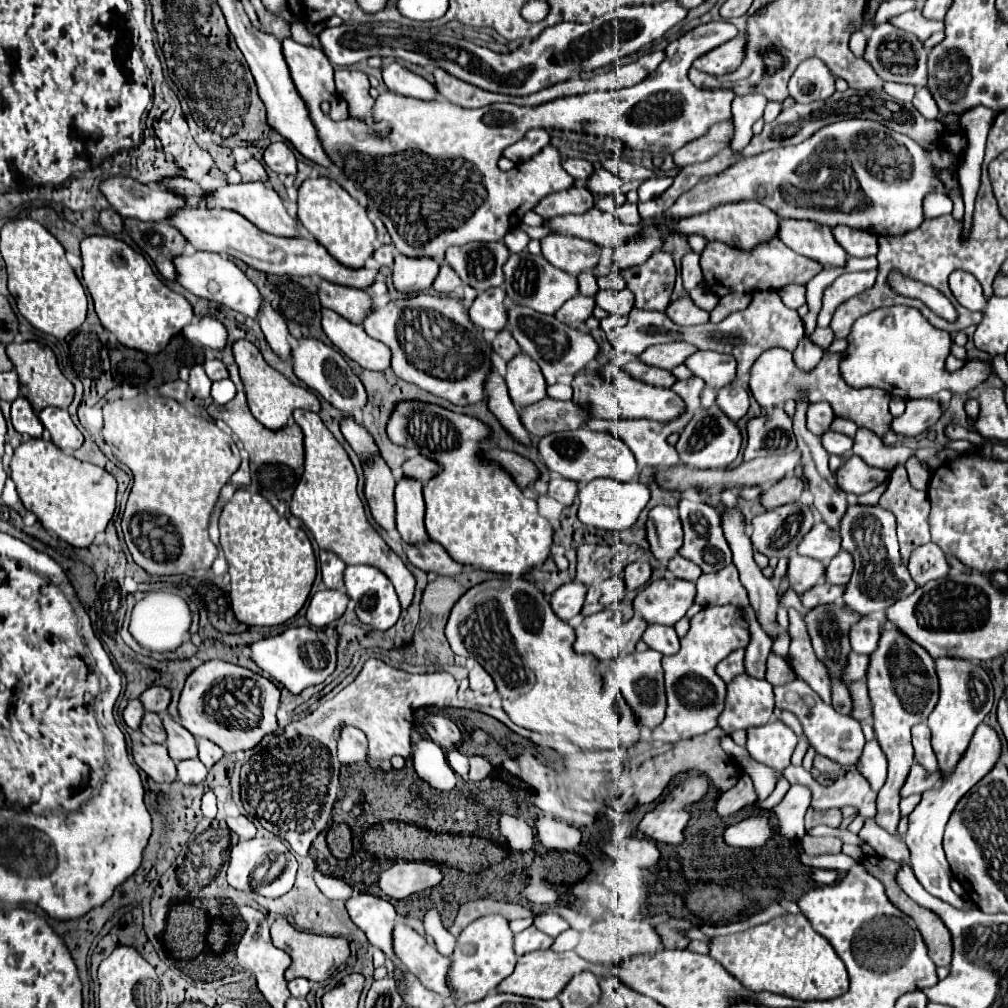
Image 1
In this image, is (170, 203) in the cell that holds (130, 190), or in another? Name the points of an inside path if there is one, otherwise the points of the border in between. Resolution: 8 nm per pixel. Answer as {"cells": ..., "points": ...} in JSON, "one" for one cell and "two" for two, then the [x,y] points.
{"cells":"one","points":[[140,204]]}

